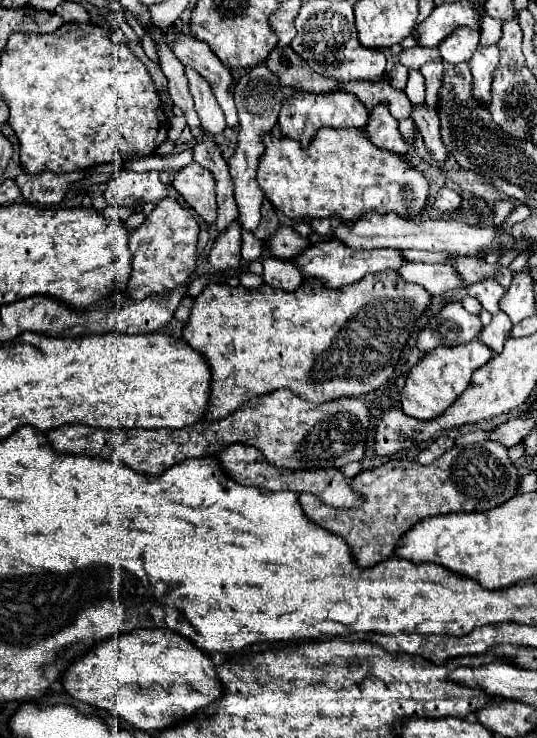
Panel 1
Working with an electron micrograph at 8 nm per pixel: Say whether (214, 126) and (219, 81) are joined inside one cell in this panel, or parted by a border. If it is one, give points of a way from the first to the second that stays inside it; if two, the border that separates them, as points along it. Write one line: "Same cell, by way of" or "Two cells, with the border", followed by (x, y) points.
Two cells, with the border (185, 67), (196, 70), (202, 78), (206, 79), (220, 108), (224, 111), (227, 126)

